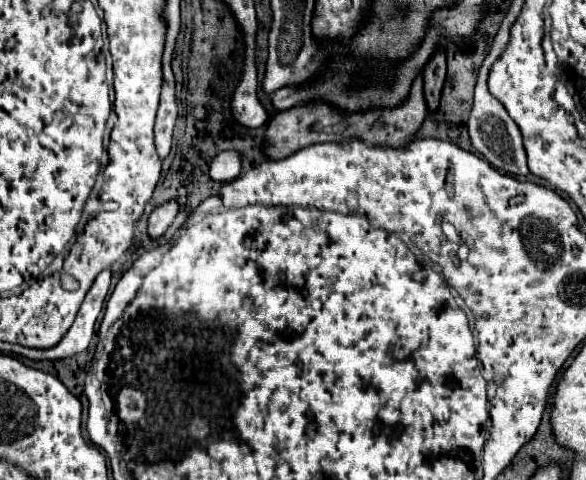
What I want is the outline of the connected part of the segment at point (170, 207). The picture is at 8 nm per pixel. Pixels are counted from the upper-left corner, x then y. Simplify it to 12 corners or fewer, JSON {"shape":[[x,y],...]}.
{"shape":[[178,202],[158,206],[148,218],[148,236],[158,240],[168,230]]}

